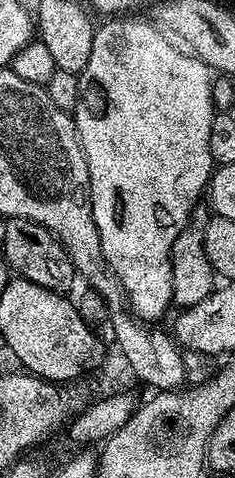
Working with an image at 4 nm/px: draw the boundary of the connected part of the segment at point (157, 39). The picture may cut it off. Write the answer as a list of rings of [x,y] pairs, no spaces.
[[[110,17],[106,24],[99,26],[94,33],[92,41],[92,57],[88,57],[88,65],[80,72],[78,88],[80,97],[72,118],[78,130],[78,140],[82,143],[82,152],[88,161],[88,177],[90,178],[90,204],[92,205],[92,217],[96,221],[96,229],[100,233],[100,245],[104,245],[104,257],[112,269],[112,273],[120,281],[120,285],[126,294],[126,301],[131,312],[139,321],[154,325],[157,319],[166,315],[166,310],[171,310],[174,298],[172,297],[172,245],[180,237],[180,233],[190,223],[195,207],[199,206],[198,199],[207,194],[210,185],[210,174],[214,172],[215,162],[208,145],[208,136],[212,133],[212,121],[216,114],[214,104],[214,87],[210,83],[211,68],[199,61],[189,50],[181,46],[173,47],[167,36],[153,22],[145,23],[142,19],[130,19],[134,17]]]

